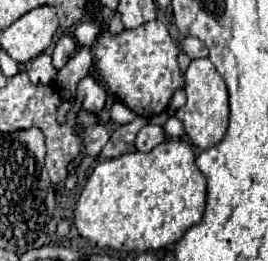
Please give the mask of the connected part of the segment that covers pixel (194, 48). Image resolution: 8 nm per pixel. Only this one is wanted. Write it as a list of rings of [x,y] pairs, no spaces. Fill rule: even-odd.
[[[150,20],[134,30],[122,30],[120,34],[112,34],[108,28],[104,28],[96,40],[94,56],[96,66],[108,86],[108,92],[114,94],[122,104],[126,104],[134,114],[142,118],[152,118],[164,112],[174,90],[184,86],[184,74],[180,74],[176,60],[180,48],[190,58],[208,56],[208,48],[202,40],[188,36],[176,44],[168,28],[160,20]]]

